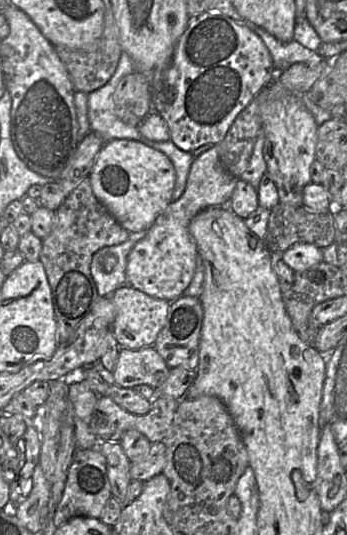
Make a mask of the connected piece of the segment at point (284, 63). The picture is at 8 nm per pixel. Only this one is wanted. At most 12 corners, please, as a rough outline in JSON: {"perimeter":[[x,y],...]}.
{"perimeter":[[256,24],[277,72],[325,60],[295,40],[283,43]]}

